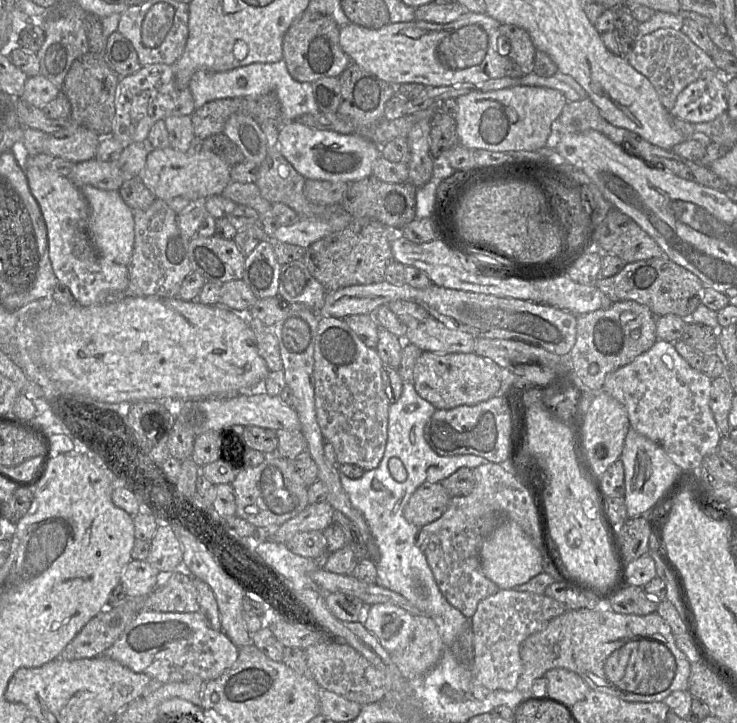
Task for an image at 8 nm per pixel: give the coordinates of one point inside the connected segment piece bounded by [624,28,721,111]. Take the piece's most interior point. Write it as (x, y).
(668, 58)

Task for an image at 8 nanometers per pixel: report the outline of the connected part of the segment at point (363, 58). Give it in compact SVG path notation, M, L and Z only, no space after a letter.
M467 11L459 19L448 24L413 20L372 30L349 23L340 28L339 44L351 59L351 63L393 86L404 83L420 83L425 87L452 86L463 83L477 85L490 79L506 76L507 63L511 60L507 56L501 56L498 52L497 40L500 25L501 23L489 16Z

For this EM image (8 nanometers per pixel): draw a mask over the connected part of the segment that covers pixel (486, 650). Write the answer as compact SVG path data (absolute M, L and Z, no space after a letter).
M500 589L483 599L472 619L469 619L473 633L472 695L483 700L496 690L515 690L522 673L521 643L566 611L568 608L563 603L545 594L515 589Z

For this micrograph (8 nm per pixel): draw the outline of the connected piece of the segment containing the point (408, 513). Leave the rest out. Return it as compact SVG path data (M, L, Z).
M424 482L412 494L404 509L406 520L418 528L439 519L452 497L441 483Z

